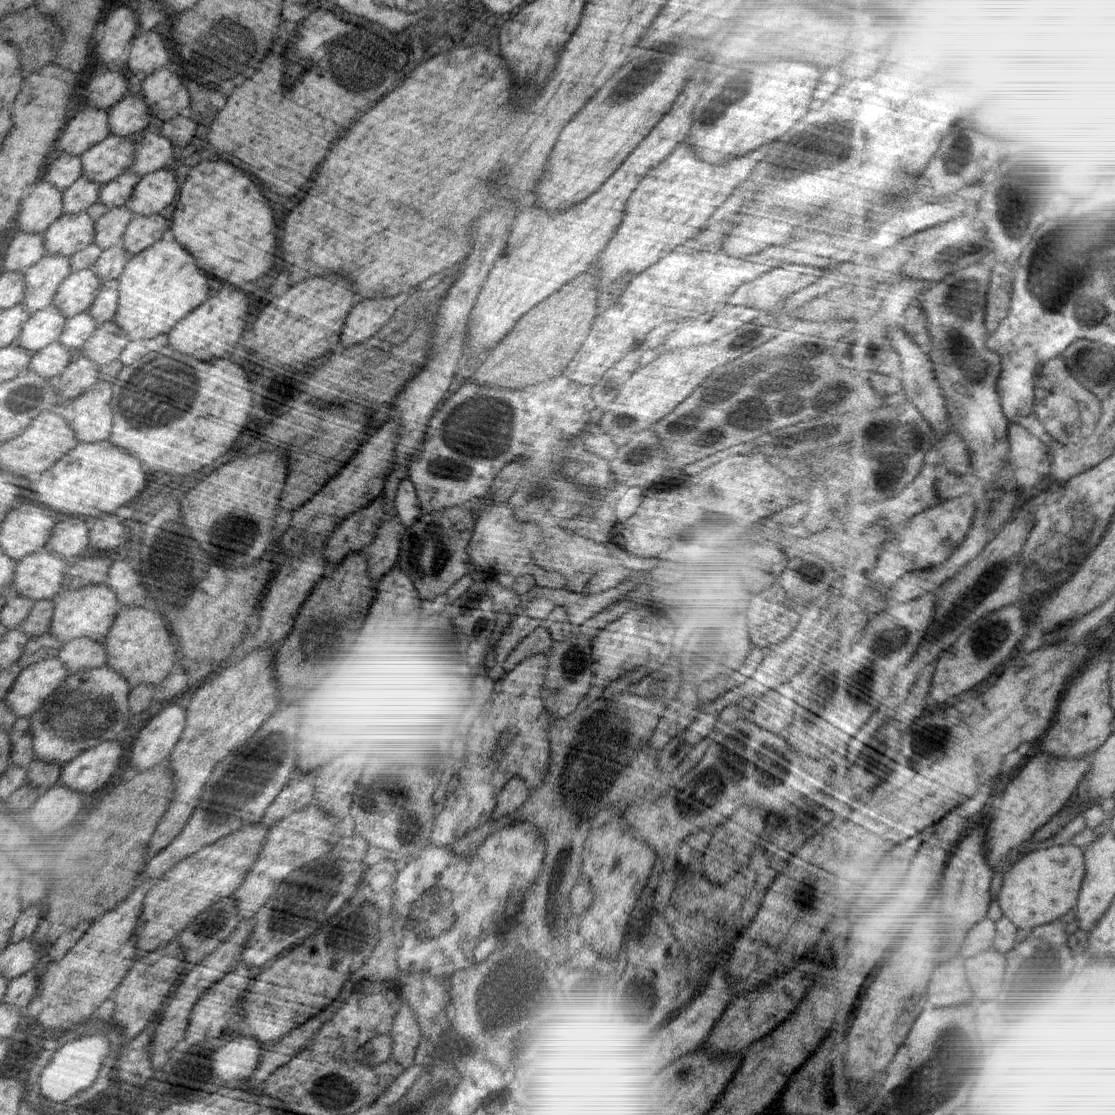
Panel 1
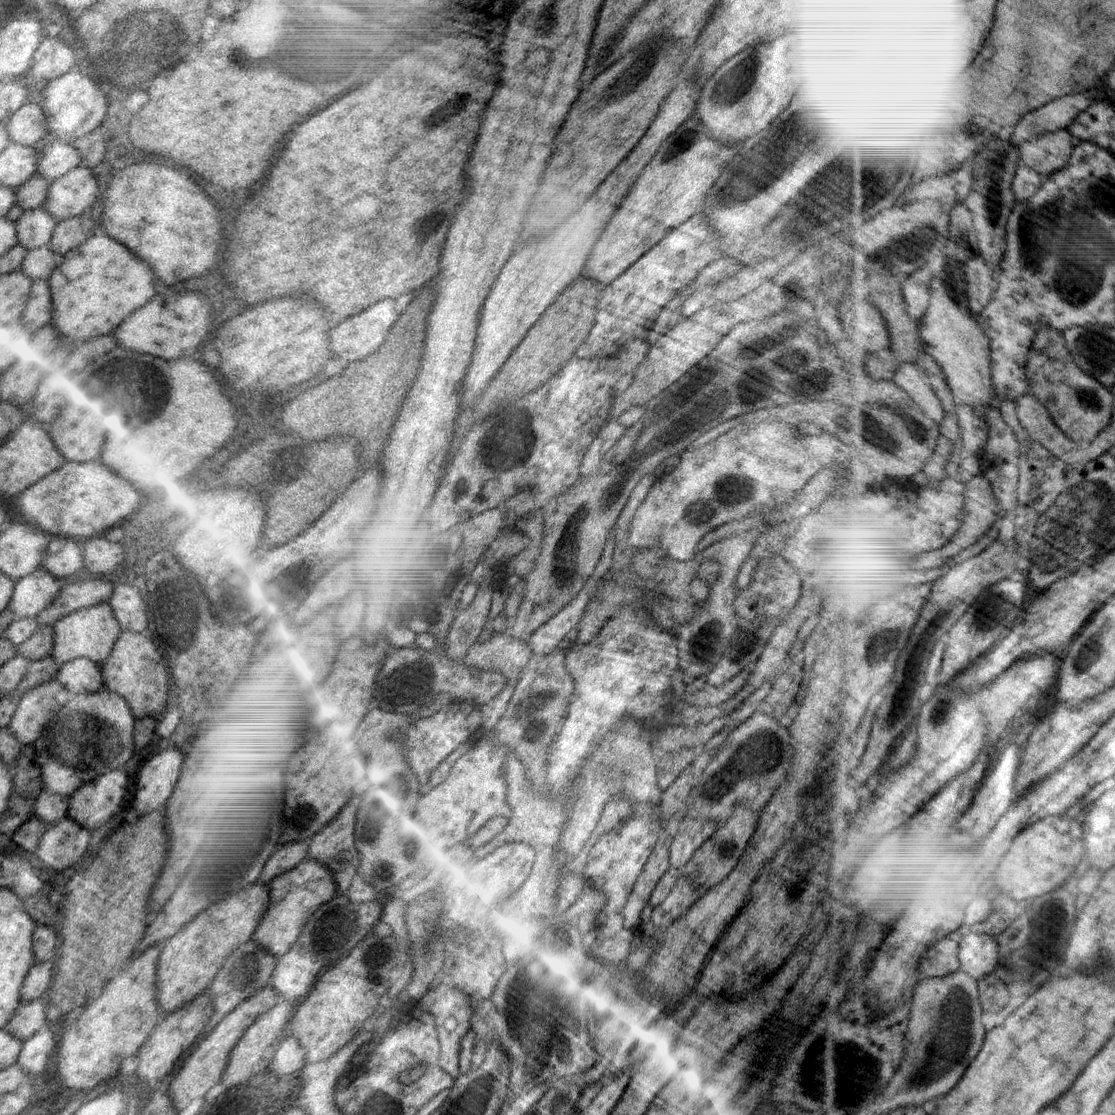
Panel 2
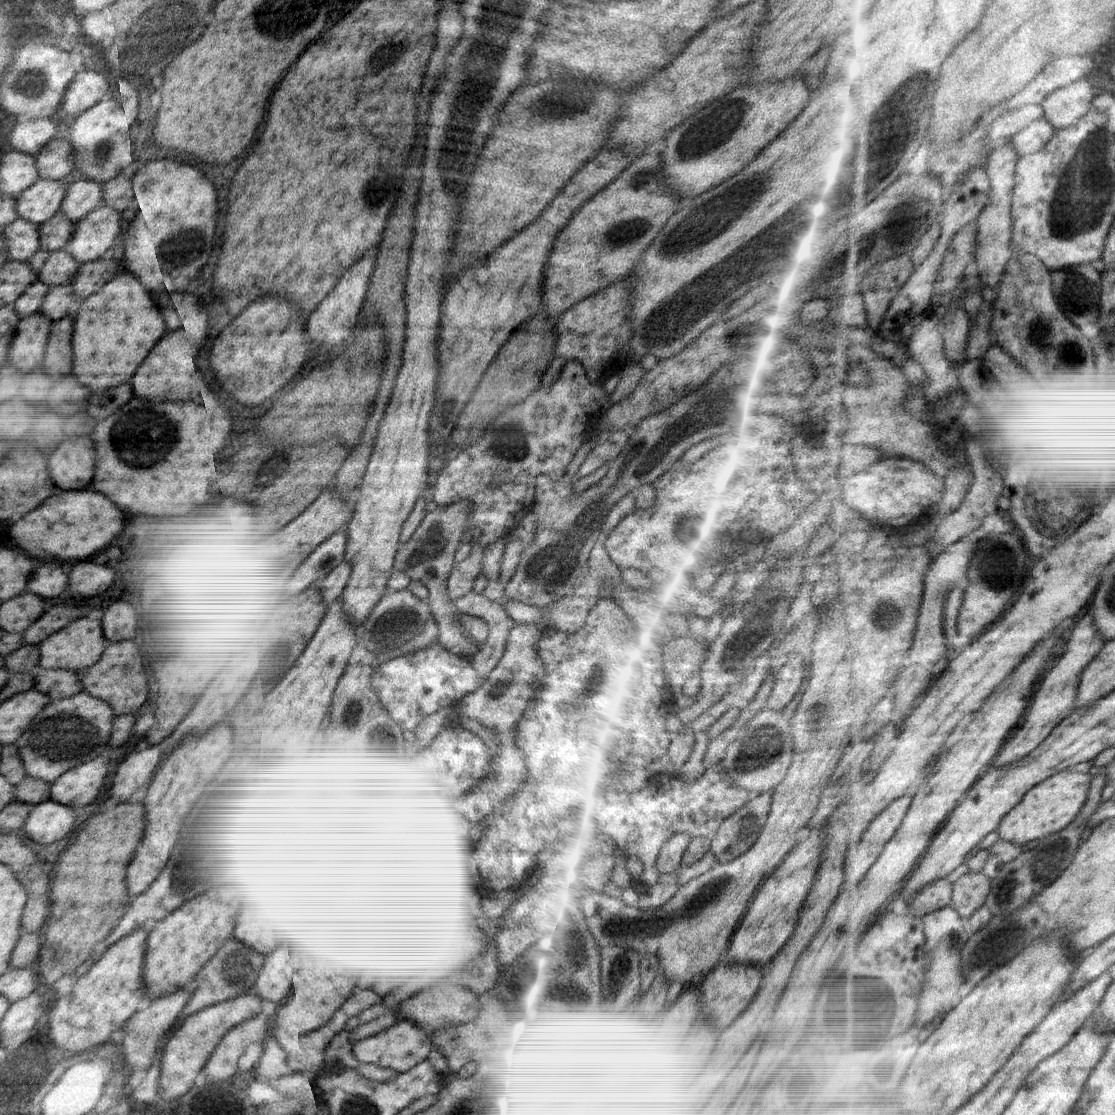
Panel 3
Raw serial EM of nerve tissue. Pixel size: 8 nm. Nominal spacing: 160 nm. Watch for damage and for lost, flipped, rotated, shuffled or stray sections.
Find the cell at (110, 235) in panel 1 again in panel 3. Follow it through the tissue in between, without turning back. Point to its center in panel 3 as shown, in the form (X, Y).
(59, 270)

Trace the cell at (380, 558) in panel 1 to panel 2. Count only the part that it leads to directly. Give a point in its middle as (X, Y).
(349, 616)

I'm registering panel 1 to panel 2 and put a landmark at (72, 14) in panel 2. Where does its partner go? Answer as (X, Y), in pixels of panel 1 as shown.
(157, 14)

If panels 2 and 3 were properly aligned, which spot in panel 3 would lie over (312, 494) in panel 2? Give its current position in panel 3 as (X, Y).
(313, 475)

